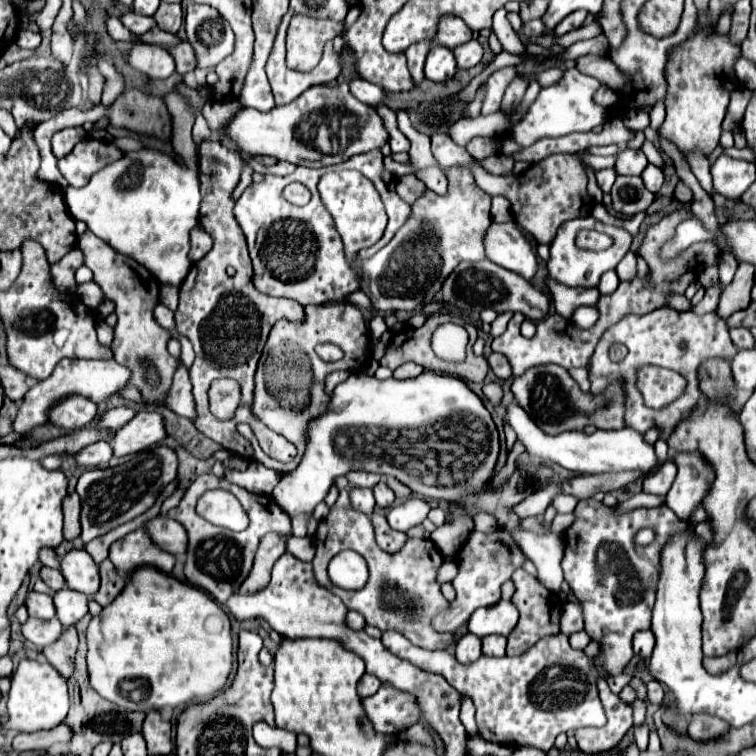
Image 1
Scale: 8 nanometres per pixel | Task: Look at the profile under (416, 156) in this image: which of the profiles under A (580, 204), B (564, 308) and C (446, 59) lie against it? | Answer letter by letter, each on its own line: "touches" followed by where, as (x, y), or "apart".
A: touches (436, 159)
B: apart
C: apart

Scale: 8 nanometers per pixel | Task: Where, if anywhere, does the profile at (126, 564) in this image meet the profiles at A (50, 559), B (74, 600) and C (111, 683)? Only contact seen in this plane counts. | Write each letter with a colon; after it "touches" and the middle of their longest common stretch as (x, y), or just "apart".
A: apart
B: apart
C: touches (152, 566)

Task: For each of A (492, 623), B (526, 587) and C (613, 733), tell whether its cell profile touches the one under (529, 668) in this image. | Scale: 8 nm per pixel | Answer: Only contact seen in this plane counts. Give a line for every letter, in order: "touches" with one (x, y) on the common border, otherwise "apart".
A: apart
B: touches (531, 646)
C: touches (595, 727)

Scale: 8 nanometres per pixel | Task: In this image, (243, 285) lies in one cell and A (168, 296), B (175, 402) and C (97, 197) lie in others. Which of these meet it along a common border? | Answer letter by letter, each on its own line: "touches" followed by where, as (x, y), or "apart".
A: touches (178, 300)
B: touches (192, 394)
C: touches (201, 195)

